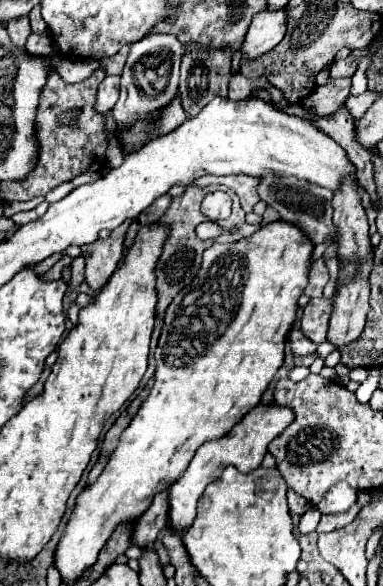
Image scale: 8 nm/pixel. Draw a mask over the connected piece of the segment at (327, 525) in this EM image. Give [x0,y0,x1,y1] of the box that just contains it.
[316,503,360,533]

